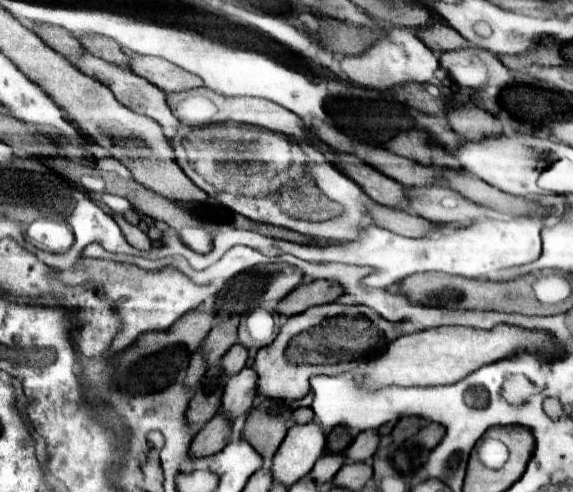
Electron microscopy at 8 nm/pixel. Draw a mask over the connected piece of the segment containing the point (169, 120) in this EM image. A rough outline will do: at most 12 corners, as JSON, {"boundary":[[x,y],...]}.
{"boundary":[[89,52],[83,74],[109,86],[121,104],[165,128],[181,128],[165,92],[129,68]]}

